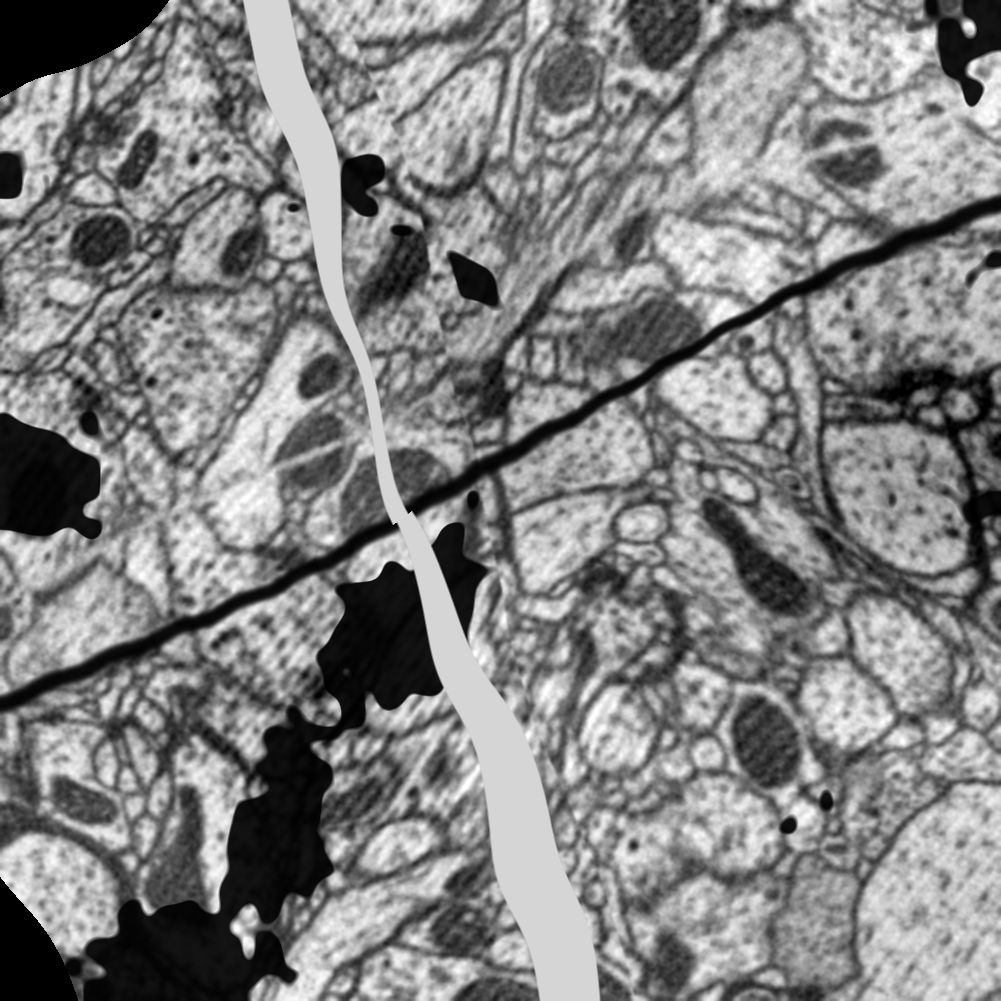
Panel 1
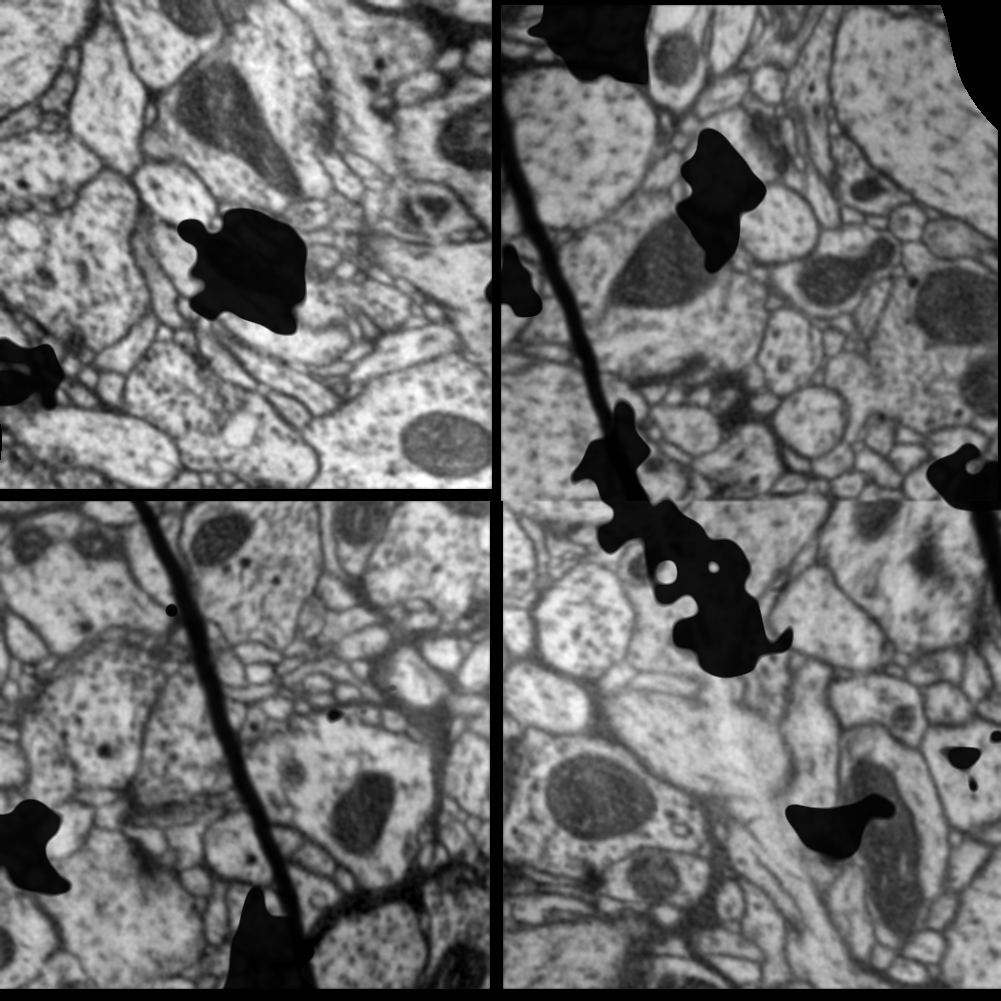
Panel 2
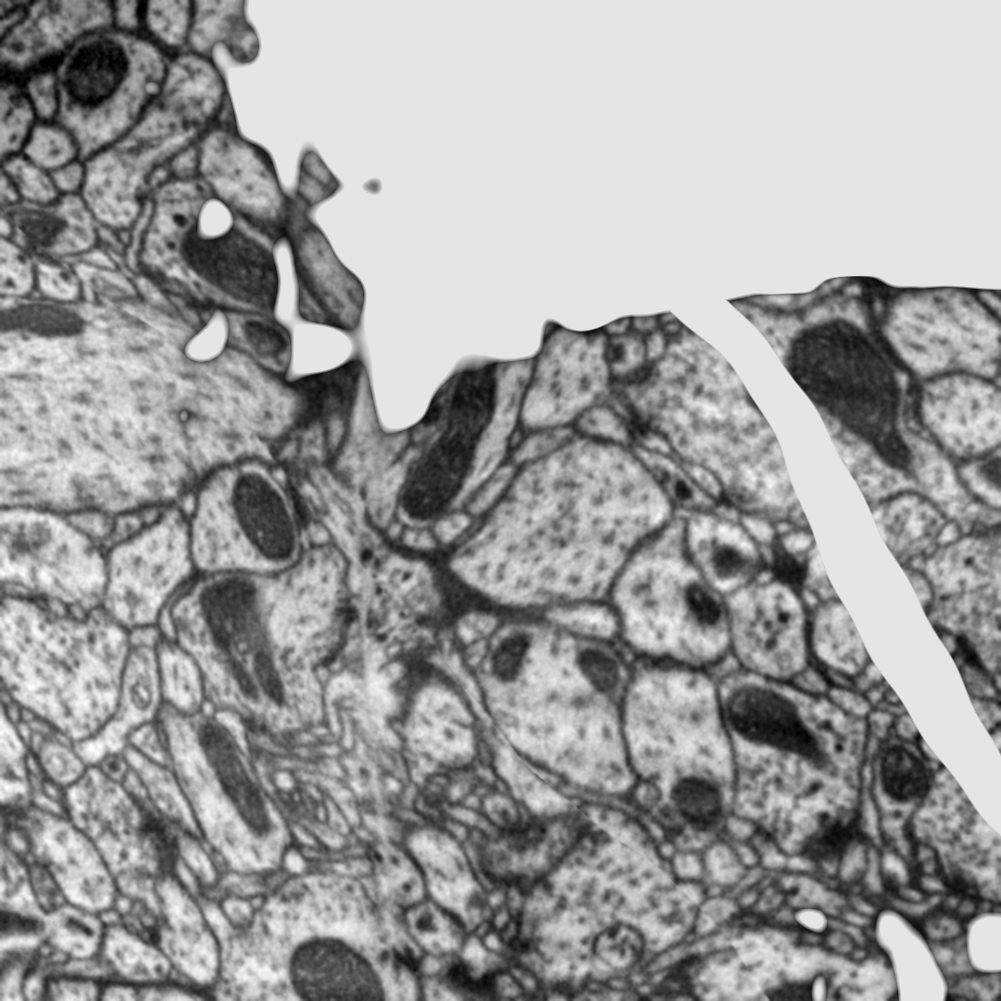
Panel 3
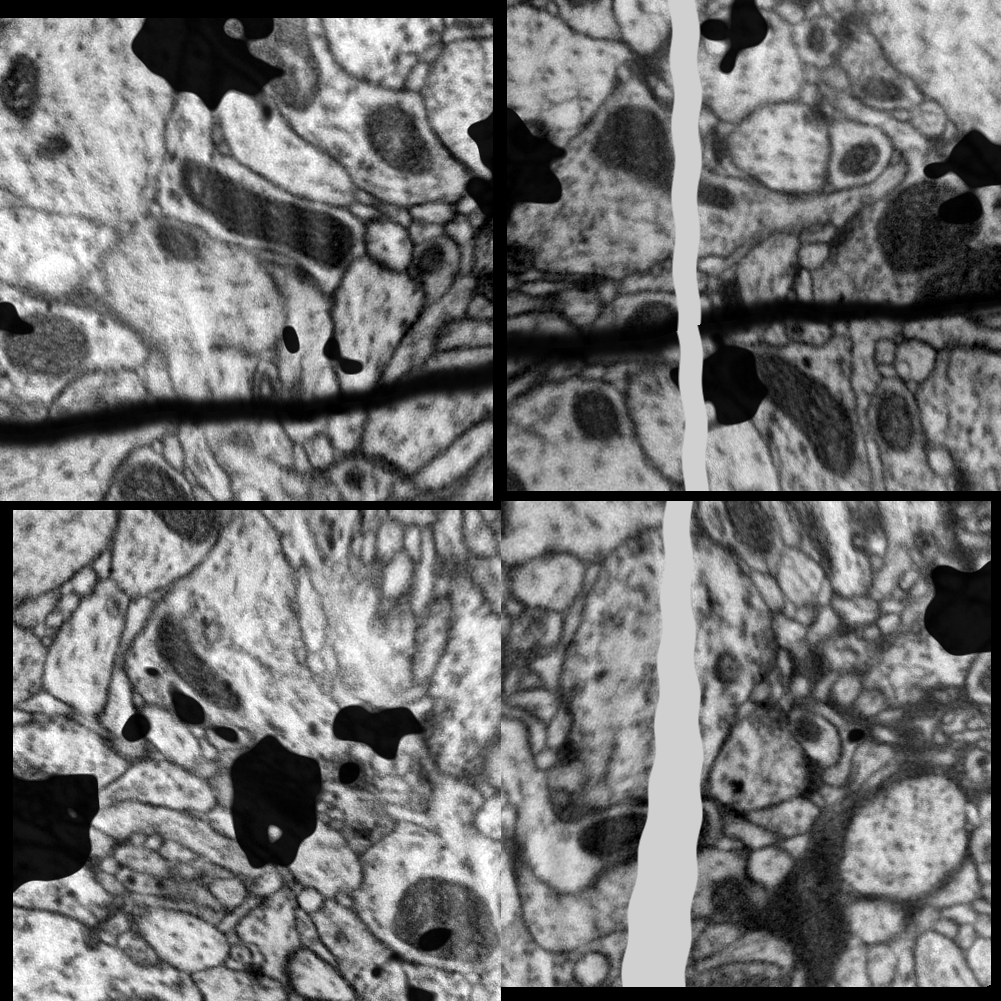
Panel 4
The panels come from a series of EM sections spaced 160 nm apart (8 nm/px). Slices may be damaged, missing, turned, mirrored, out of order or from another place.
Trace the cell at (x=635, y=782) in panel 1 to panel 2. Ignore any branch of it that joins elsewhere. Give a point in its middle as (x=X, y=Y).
(x=964, y=344)

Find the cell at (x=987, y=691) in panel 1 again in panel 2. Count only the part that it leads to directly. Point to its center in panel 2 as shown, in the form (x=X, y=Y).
(x=771, y=84)

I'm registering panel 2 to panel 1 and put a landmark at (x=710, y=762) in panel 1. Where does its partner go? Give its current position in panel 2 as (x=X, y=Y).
(x=829, y=336)

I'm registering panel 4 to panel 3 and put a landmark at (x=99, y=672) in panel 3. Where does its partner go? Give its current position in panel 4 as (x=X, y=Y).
(x=85, y=746)

